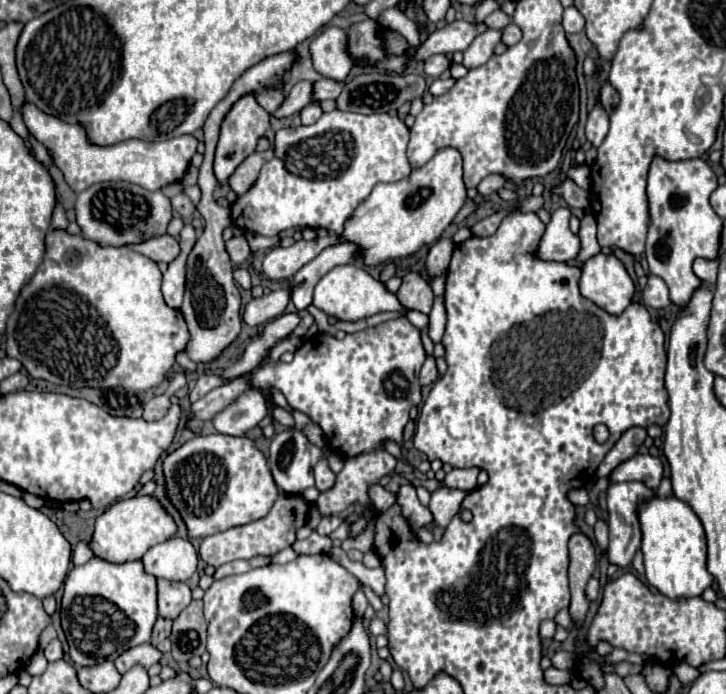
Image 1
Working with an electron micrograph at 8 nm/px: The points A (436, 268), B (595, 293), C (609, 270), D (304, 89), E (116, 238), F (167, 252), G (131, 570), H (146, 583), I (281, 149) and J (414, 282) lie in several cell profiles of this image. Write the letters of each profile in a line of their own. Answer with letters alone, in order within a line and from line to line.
A
B C
D
E
F
G H
I
J

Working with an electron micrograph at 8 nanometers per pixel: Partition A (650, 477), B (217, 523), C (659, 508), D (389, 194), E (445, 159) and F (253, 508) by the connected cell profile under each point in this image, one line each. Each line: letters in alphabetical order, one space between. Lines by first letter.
A
B F
C
D E

